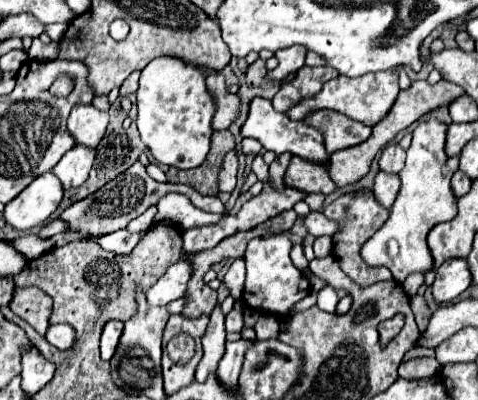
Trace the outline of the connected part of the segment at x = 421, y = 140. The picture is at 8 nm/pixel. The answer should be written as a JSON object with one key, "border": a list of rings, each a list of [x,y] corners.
{"border":[[[437,119],[419,123],[413,131],[413,143],[407,149],[407,161],[399,173],[401,189],[389,211],[389,219],[383,227],[363,245],[361,257],[369,267],[391,269],[395,281],[403,283],[411,273],[427,273],[433,269],[433,255],[427,247],[427,233],[433,225],[457,215],[457,199],[451,191],[451,175],[459,169],[459,159],[447,159],[445,155],[447,125]]]}

